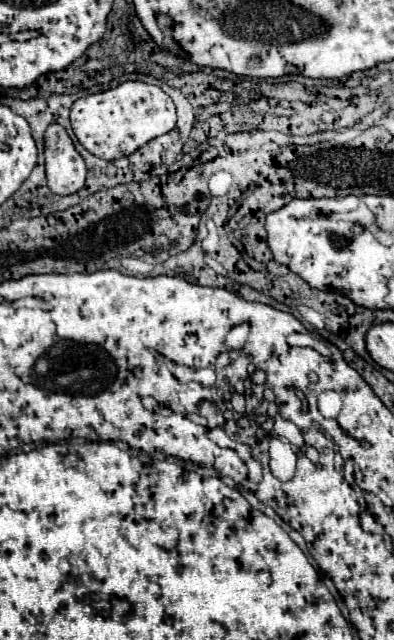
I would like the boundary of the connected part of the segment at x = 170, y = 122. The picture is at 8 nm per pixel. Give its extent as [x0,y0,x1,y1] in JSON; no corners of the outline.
[70,82,177,160]

